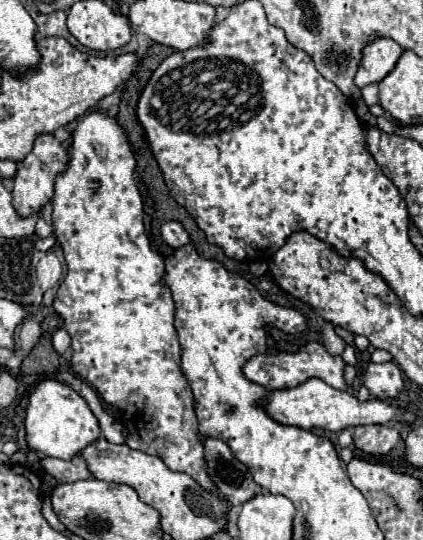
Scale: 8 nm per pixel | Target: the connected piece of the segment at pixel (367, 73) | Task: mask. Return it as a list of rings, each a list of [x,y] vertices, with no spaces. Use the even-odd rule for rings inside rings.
[[[377,37],[363,47],[361,65],[355,75],[355,85],[365,87],[369,83],[379,83],[397,63],[403,49],[389,37]]]

